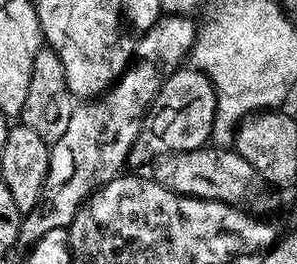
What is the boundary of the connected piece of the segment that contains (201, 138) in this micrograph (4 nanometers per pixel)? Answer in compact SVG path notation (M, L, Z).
M196 68L176 70L163 83L141 121L139 136L129 149L128 165L148 167L165 154L187 152L206 145L213 136L216 111L217 97L209 77Z

